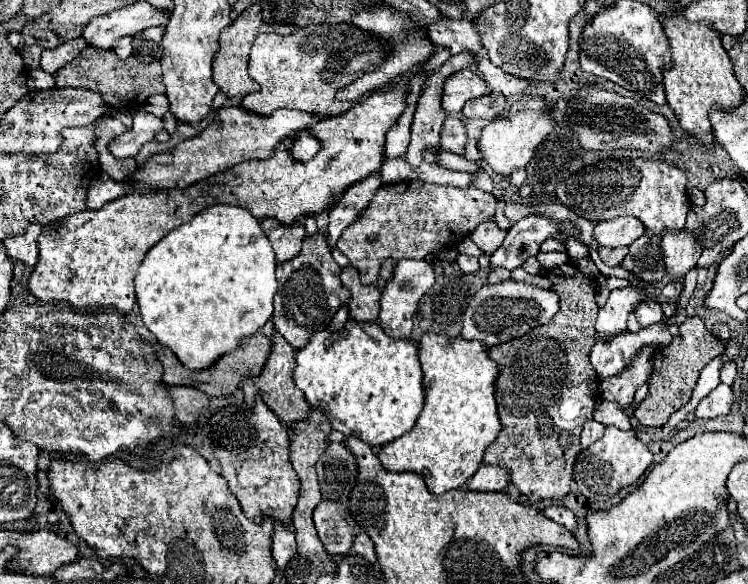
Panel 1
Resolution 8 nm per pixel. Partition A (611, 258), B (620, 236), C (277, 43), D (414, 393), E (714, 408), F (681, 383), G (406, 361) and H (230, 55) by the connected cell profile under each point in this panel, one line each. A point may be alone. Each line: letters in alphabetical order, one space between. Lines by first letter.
A
B
C
D G
E
F
H

